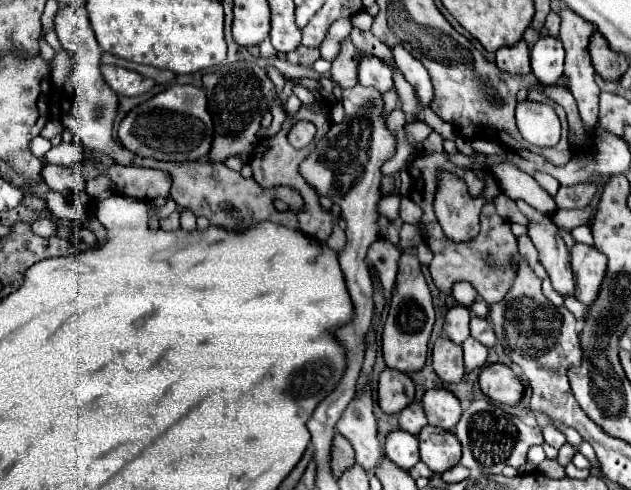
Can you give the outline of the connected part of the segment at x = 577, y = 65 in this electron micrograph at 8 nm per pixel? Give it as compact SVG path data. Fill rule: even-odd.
M562 8L560 10L560 18L562 18L562 24L560 24L560 40L566 48L566 64L564 64L564 74L568 78L568 84L570 84L570 92L572 96L576 98L576 104L578 104L578 110L580 110L580 116L582 116L582 122L588 130L592 130L598 122L598 86L594 82L594 66L590 62L590 54L588 54L588 42L590 42L590 36L594 32L594 26L584 20L582 16L578 16L576 12L572 12L570 8Z

